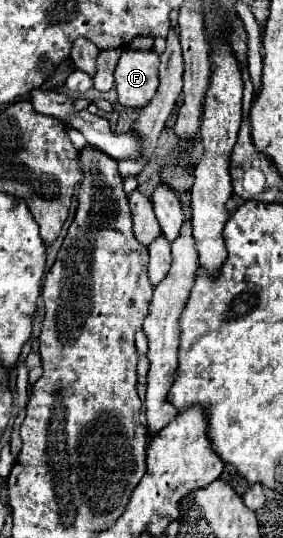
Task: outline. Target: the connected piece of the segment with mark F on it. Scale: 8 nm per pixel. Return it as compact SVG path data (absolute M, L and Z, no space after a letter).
M125 50L115 68L117 100L125 108L143 108L157 92L159 56L155 52Z

